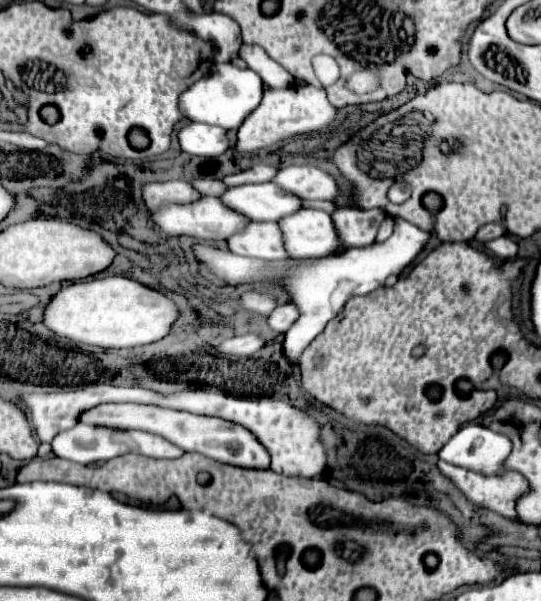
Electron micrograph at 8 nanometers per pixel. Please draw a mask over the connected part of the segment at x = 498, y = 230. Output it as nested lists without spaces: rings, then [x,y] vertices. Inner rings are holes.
[[[486,224],[486,226],[482,226],[474,239],[480,243],[485,243],[494,238],[498,238],[498,236],[504,236],[506,234],[506,230],[504,230],[504,226],[502,224]]]

